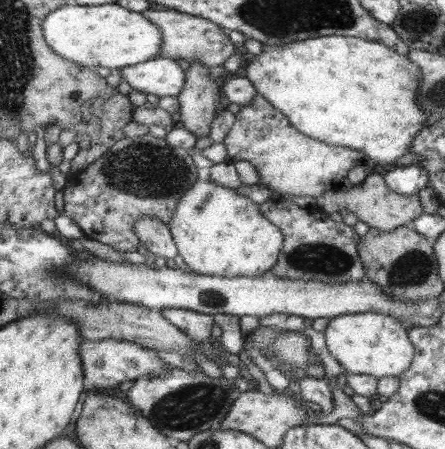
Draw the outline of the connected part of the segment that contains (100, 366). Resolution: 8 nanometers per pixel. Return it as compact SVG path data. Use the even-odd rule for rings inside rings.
M107 338L106 340L82 341L80 355L85 367L85 386L90 391L104 392L117 387L126 380L136 381L140 377L160 376L169 366L156 350L125 339Z

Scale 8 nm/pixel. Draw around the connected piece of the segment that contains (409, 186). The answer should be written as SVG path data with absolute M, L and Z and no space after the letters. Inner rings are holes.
M420 165L397 166L386 172L384 179L398 194L418 194L427 187L427 172Z

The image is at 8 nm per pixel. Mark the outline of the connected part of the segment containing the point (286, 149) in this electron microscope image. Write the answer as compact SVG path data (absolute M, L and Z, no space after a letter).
M256 93L246 106L240 107L240 112L235 116L234 127L223 140L229 161L250 162L259 172L259 184L280 194L282 198L285 194L316 198L327 190L337 188L350 168L368 162L368 155L358 150L320 142L302 134L286 115L261 94Z

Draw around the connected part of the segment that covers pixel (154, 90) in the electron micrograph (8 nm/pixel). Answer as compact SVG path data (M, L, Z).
M154 58L140 65L120 69L134 90L154 96L176 98L185 86L185 70L173 59Z

